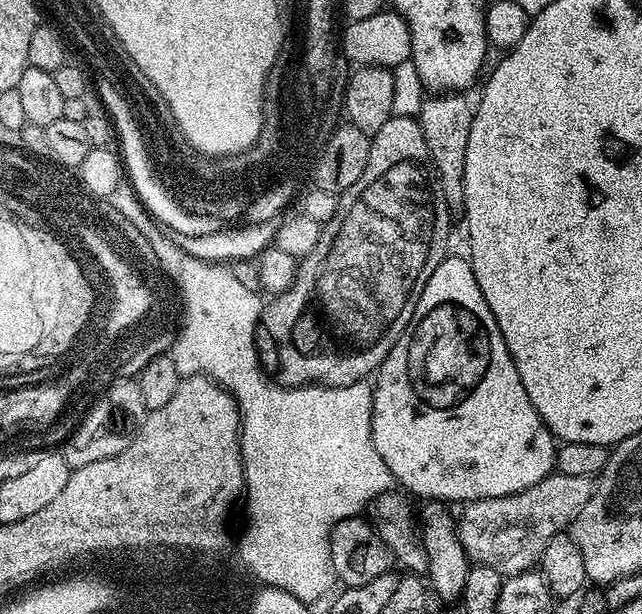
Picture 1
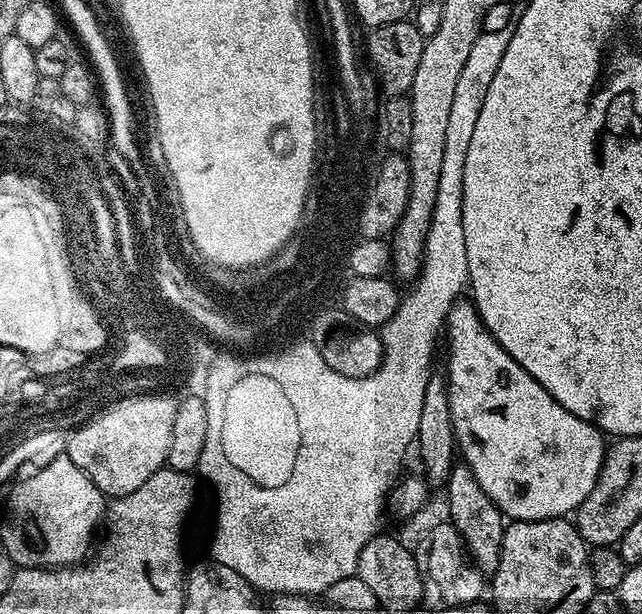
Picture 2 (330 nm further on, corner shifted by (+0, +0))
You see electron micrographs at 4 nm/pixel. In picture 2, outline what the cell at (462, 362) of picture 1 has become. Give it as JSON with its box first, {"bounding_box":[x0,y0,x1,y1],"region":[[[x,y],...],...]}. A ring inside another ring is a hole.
{"bounding_box":[446,302,606,521],"region":[[[471,302],[453,304],[446,321],[446,340],[447,336],[448,372],[446,371],[446,383],[448,386],[448,401],[450,402],[450,418],[454,426],[459,455],[462,457],[463,463],[468,464],[470,470],[474,470],[474,478],[478,478],[478,486],[482,486],[482,490],[486,490],[486,494],[490,494],[492,501],[499,506],[500,511],[504,513],[509,521],[558,520],[575,513],[598,482],[606,451],[606,443],[604,444],[604,440],[606,441],[605,433],[601,432],[599,428],[595,428],[590,422],[570,414],[570,410],[566,410],[566,406],[554,402],[554,398],[550,394],[546,394],[546,390],[542,390],[539,382],[530,374],[526,374],[526,370],[522,366],[518,366],[518,362],[514,362],[514,358],[510,358],[510,354],[506,354],[506,350],[502,350],[502,346],[490,335],[484,323],[480,320],[479,314],[476,313],[475,304]]]}

